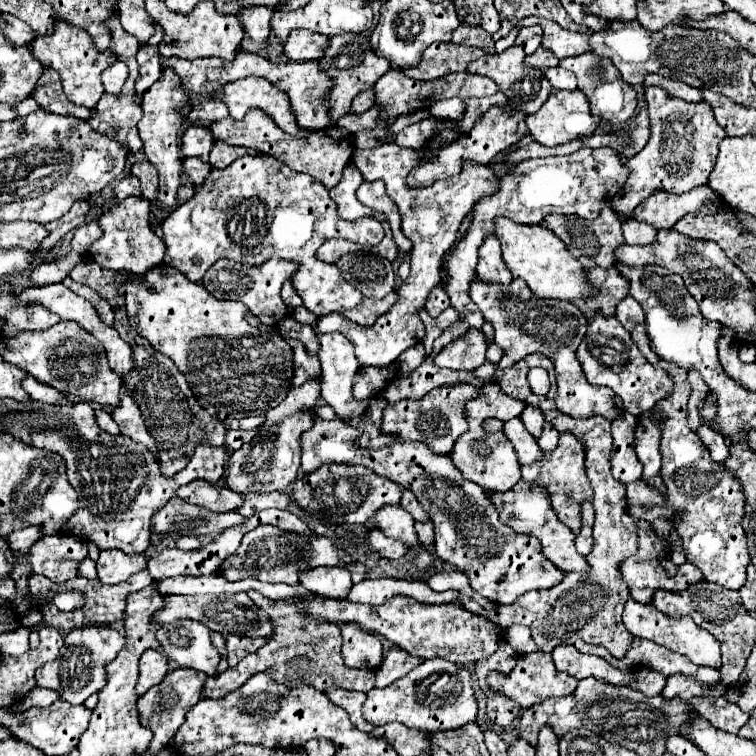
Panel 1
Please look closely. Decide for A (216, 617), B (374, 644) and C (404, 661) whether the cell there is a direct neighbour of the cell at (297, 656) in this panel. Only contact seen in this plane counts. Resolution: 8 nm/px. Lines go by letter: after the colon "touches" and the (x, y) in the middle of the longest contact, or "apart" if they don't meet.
A: touches (270, 623)
B: touches (343, 658)
C: touches (374, 679)

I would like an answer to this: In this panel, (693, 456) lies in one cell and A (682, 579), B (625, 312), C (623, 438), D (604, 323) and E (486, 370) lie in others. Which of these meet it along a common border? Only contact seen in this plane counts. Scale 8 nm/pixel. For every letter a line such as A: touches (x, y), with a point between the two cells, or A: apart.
A: touches (696, 568)
B: touches (637, 325)
C: touches (633, 481)
D: touches (655, 367)
E: apart

